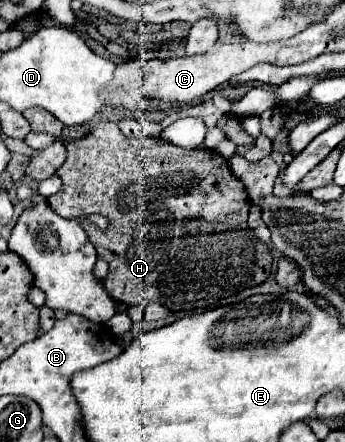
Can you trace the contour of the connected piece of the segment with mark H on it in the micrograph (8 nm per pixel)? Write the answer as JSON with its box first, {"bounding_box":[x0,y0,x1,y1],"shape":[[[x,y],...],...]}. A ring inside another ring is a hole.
{"bounding_box":[48,120,272,314],"shape":[[[108,120],[98,122],[86,138],[66,144],[66,150],[68,150],[68,158],[62,164],[62,168],[56,172],[62,178],[62,190],[58,194],[50,196],[48,202],[60,216],[88,216],[88,214],[108,216],[110,228],[106,232],[90,230],[90,242],[94,244],[98,258],[106,260],[110,266],[108,276],[102,280],[102,286],[112,300],[122,302],[126,306],[142,306],[142,308],[148,302],[158,302],[174,314],[200,314],[200,312],[206,312],[210,308],[218,308],[220,300],[230,298],[246,288],[256,286],[256,284],[262,284],[270,276],[270,272],[272,272],[270,246],[264,244],[262,240],[258,240],[254,236],[254,232],[248,228],[248,224],[246,224],[248,210],[250,210],[248,194],[244,190],[244,184],[240,184],[240,180],[236,176],[232,176],[232,172],[228,168],[228,160],[222,158],[218,152],[214,152],[214,150],[186,150],[186,148],[174,146],[170,142],[164,142],[162,138],[146,138],[146,136],[126,138],[122,134],[122,130],[118,128],[118,124],[108,122]]]}

